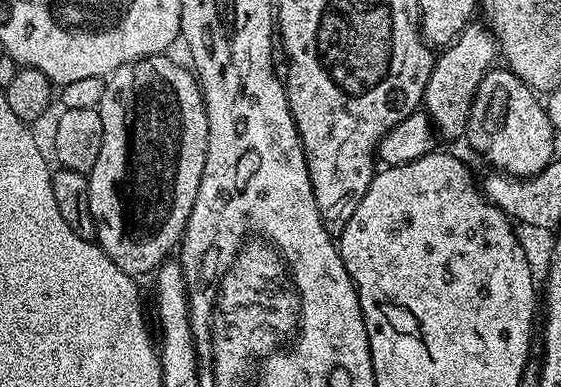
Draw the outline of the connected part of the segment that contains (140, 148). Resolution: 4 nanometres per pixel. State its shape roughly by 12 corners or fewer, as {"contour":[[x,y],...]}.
{"contour":[[165,53],[106,78],[96,241],[131,276],[181,243],[208,152]]}

